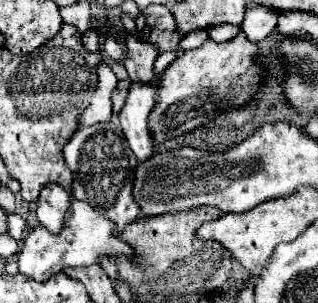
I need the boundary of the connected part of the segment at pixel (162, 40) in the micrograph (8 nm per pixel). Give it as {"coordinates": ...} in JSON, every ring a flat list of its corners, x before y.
{"coordinates":[[156,29,156,31,152,33,152,37,146,39,146,41,154,43,160,53,162,53,162,51,178,51,178,53,180,53,180,41,182,41,182,37,184,37,184,35,178,35,178,31,174,31,174,29,168,29,168,31]]}

